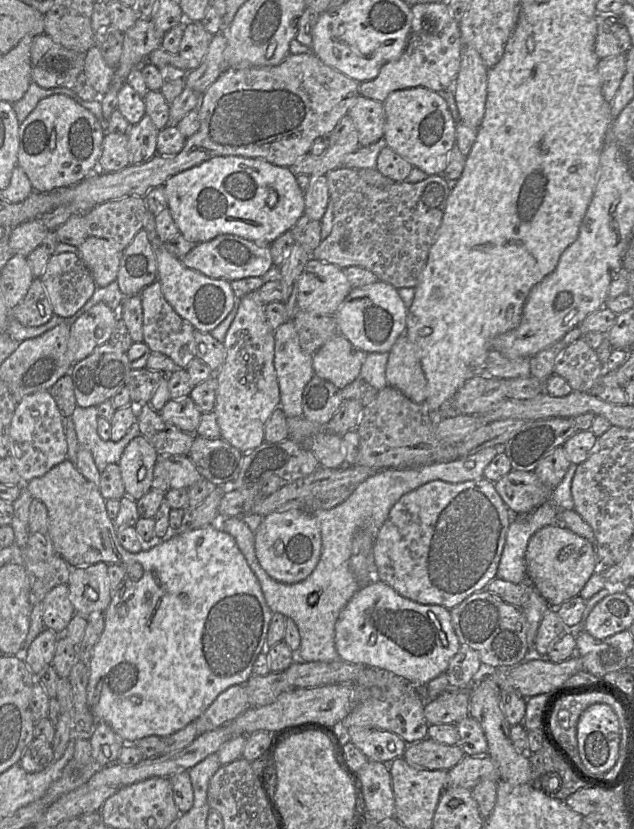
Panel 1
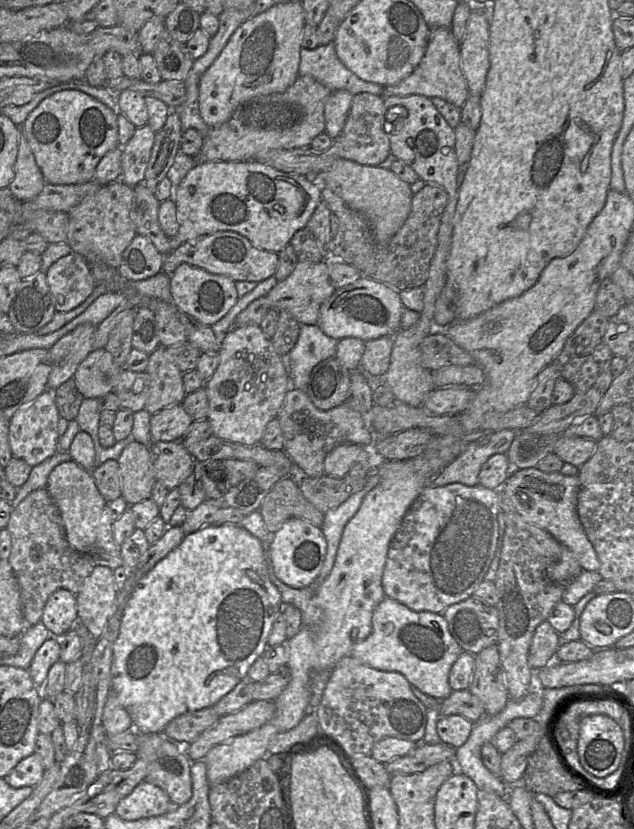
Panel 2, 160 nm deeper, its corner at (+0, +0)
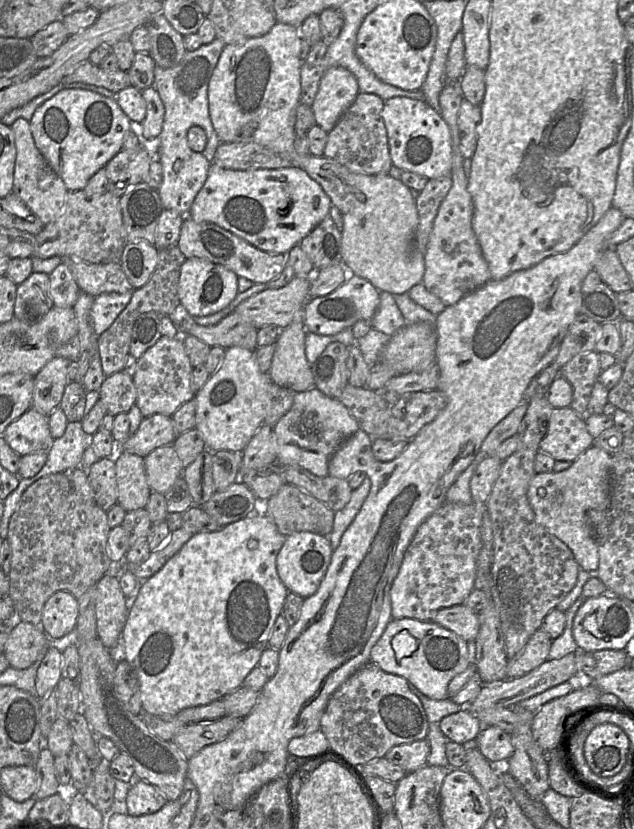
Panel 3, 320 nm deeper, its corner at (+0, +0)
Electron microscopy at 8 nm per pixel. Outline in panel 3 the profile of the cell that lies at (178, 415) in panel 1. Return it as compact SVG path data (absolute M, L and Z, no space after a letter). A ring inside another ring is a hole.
M154 414L144 417L138 429L119 446L119 450L146 457L154 449L173 445L176 433L171 416Z

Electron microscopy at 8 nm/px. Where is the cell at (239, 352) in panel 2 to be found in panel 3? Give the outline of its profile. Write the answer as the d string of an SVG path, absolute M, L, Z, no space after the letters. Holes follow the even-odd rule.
M242 347L227 348L219 369L195 394L195 428L201 432L206 448L212 452L242 452L264 424L271 405L271 387L275 383L269 373L260 370L254 351Z

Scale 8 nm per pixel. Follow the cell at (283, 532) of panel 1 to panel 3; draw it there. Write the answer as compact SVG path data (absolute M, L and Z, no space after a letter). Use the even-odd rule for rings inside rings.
M301 531L286 536L285 542L276 557L277 573L288 592L302 598L312 596L328 569L332 557L328 538L316 533Z

